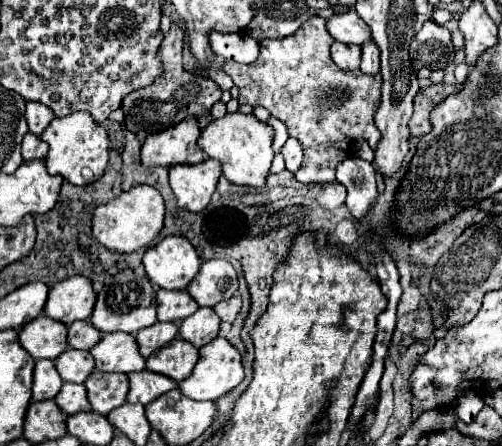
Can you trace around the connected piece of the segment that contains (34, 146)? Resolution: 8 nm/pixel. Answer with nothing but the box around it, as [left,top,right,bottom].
[23,133,49,161]

